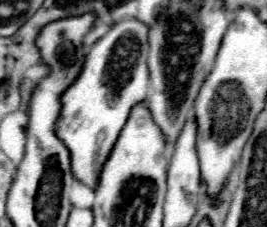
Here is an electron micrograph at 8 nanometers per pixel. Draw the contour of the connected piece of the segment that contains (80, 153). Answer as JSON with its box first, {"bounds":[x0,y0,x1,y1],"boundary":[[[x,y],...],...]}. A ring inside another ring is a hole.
{"bounds":[57,18,147,188],"boundary":[[[127,18],[115,24],[101,40],[97,40],[87,58],[77,82],[63,94],[61,102],[61,122],[57,122],[57,136],[69,146],[73,154],[73,176],[95,188],[97,174],[109,150],[129,118],[129,110],[145,100],[147,92],[147,26],[135,18]]]}

